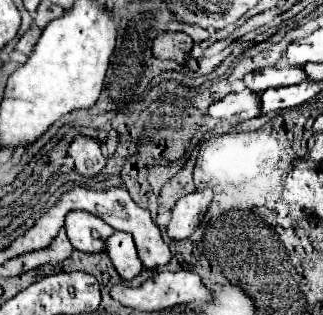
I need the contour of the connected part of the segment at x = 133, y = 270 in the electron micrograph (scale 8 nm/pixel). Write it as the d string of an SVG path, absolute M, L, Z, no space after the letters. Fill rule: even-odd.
M116 231L112 237L108 237L108 257L112 259L118 275L124 281L134 279L142 271L142 261L138 257L136 245L132 241L132 235L124 231Z

